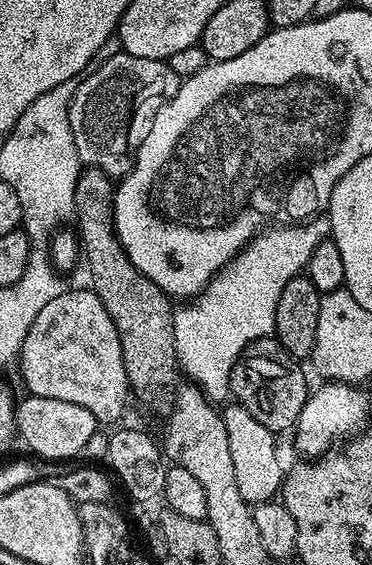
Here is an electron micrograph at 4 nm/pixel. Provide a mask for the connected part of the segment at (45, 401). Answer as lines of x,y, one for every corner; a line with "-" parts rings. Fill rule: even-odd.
25,394
23,398
16,403
16,433
19,442
24,442
33,451
29,452
41,460
75,460
75,455
79,456
83,452
86,441
90,441
98,429
94,413
82,405
30,394

